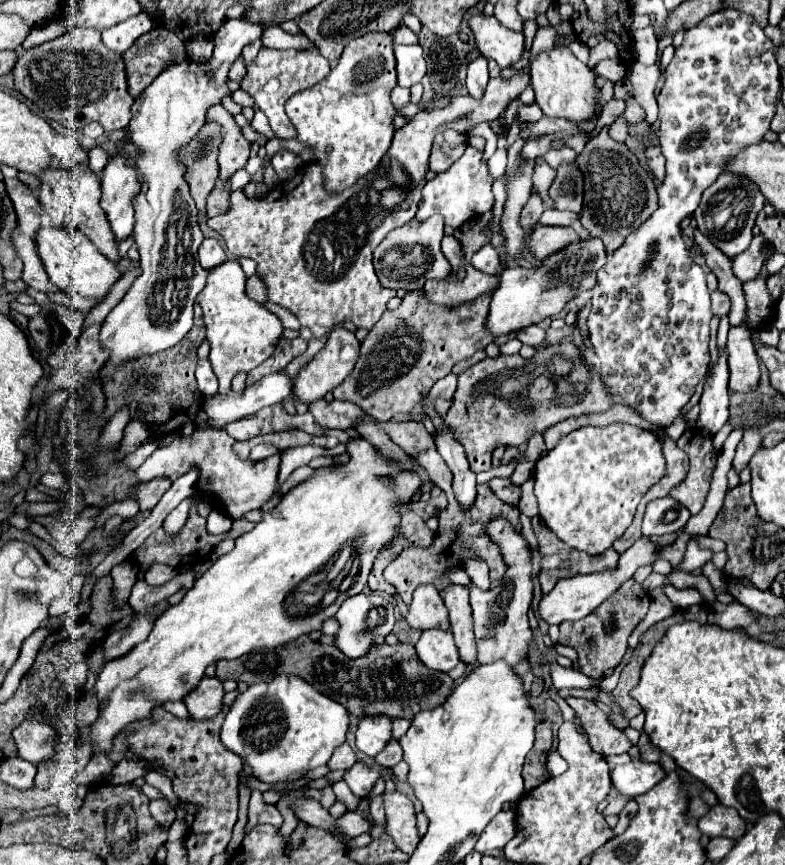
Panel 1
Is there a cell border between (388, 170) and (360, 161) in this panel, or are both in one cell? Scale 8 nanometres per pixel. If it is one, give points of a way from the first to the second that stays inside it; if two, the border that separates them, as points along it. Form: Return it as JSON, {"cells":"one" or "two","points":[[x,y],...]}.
{"cells":"two","points":[[313,161],[316,161],[322,167],[323,189],[329,195],[340,195],[344,190],[354,186],[361,177],[375,171],[392,145],[395,129]]}

